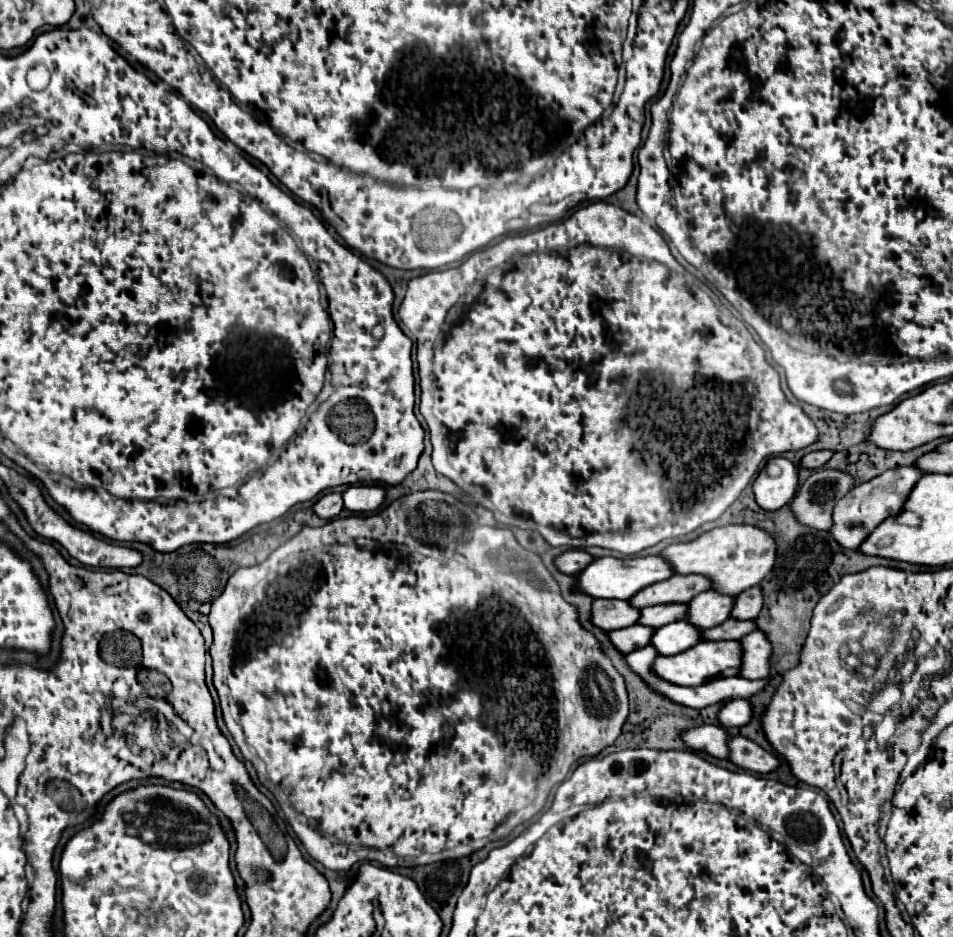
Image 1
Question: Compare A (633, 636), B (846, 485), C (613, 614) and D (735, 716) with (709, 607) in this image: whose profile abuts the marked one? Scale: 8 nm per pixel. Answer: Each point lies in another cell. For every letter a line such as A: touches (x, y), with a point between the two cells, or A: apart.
A: apart
B: apart
C: apart
D: apart

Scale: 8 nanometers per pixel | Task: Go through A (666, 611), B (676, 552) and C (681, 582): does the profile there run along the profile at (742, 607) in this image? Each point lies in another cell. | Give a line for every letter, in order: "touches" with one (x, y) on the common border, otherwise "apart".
A: apart
B: touches (747, 589)
C: apart

